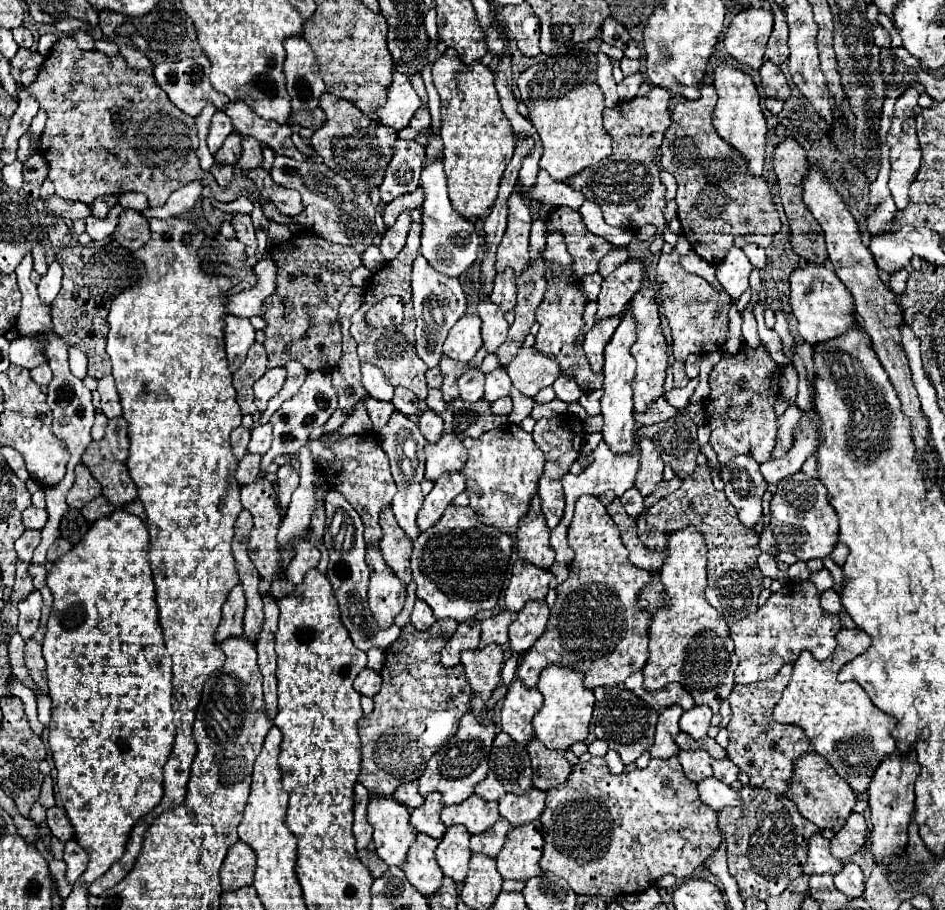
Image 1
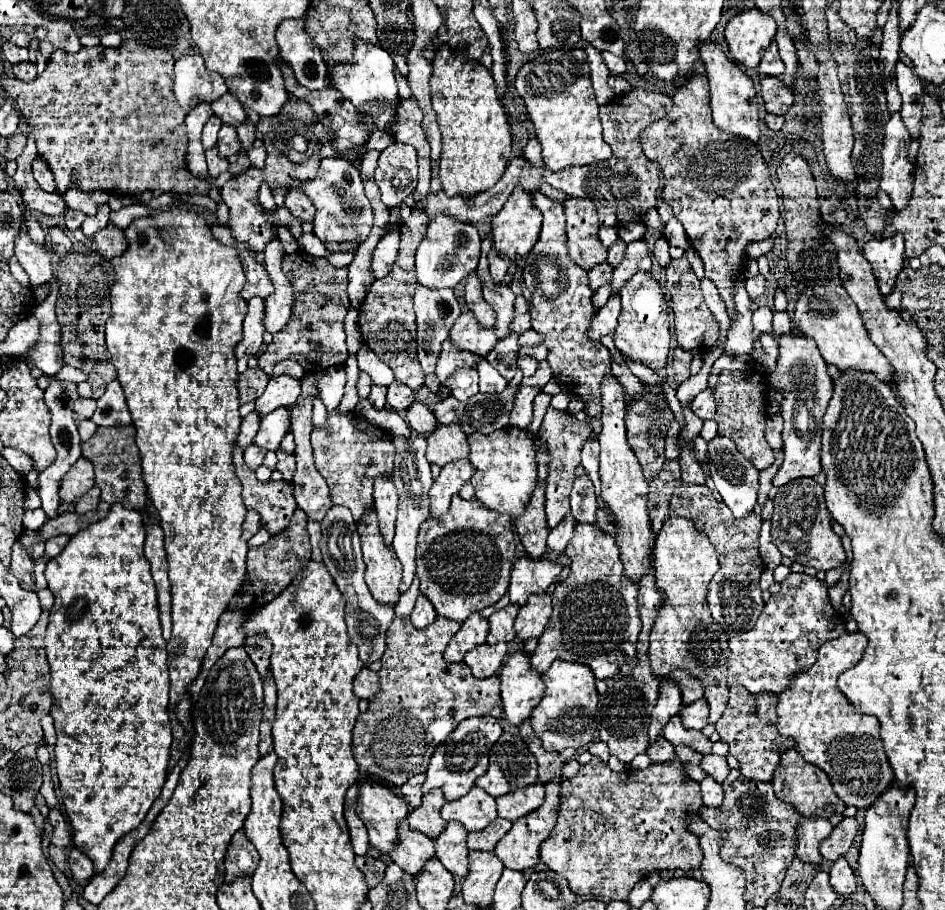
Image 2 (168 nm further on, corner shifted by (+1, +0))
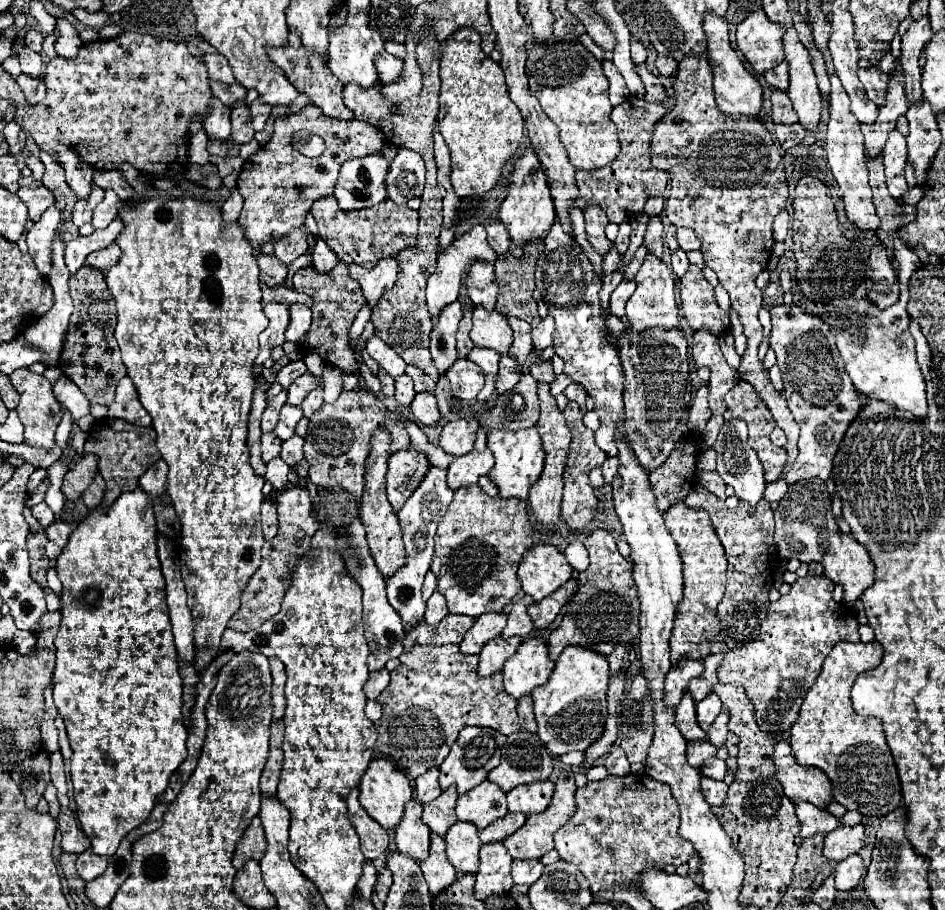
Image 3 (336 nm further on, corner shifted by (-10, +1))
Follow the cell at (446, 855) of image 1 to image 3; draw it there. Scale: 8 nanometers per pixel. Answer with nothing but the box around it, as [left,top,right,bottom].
[445,822,481,874]

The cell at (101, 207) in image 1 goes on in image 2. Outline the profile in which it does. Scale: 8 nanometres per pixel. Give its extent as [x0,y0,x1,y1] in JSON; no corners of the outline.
[62,183,108,215]

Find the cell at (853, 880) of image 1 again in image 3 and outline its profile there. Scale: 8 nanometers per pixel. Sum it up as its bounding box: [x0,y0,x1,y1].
[835,854,863,890]

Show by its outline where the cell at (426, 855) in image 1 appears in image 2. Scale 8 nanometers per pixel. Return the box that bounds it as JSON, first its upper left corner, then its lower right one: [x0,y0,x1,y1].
[388,819,434,877]

